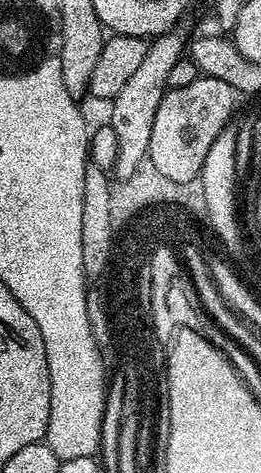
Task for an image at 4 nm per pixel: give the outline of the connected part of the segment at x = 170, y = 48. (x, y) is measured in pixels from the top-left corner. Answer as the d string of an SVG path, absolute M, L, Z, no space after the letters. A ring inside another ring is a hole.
M172 30L149 40L150 48L144 62L136 68L136 74L125 83L124 89L120 89L120 93L116 93L116 97L109 104L108 126L116 129L118 142L118 156L113 174L119 180L135 174L139 167L143 166L146 151L150 149L152 121L156 121L156 109L160 109L160 101L168 90L168 72L176 66L176 61L184 58L184 52L188 47L187 36L178 34L177 30Z

